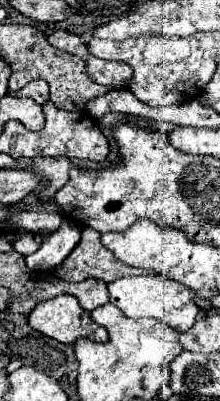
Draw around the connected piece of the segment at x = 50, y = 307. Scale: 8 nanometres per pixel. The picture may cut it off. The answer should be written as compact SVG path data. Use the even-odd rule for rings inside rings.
M58 295L48 301L40 301L28 315L30 325L60 343L74 343L78 337L92 341L106 341L108 333L104 327L90 319L90 313L78 305L72 295Z

